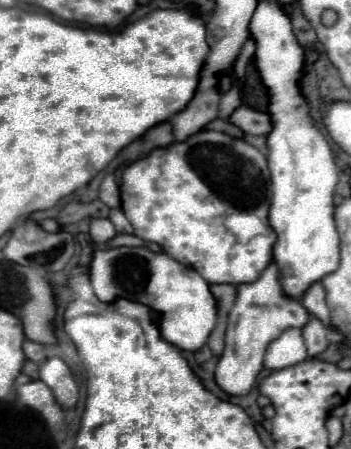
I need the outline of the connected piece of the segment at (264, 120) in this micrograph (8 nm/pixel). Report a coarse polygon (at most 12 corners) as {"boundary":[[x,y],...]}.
{"boundary":[[239,106],[229,122],[245,134],[267,134],[269,114]]}

